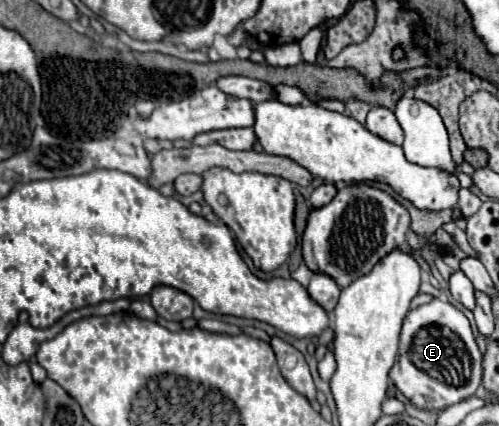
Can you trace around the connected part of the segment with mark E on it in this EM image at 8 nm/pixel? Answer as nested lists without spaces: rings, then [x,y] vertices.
[[[435,298],[433,302],[411,310],[403,320],[399,356],[389,376],[397,390],[415,406],[439,410],[473,396],[481,382],[483,354],[471,334],[469,320],[453,304]]]

